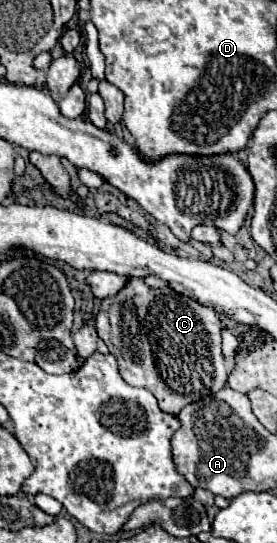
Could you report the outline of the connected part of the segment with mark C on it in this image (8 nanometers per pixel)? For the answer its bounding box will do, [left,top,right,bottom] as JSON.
[96,278,228,414]

